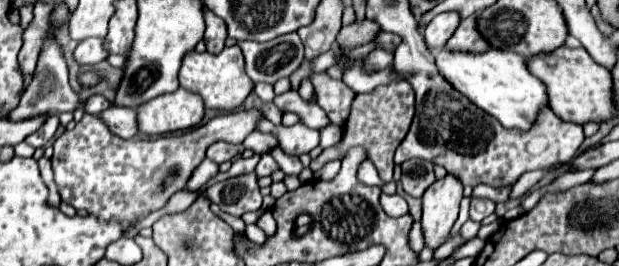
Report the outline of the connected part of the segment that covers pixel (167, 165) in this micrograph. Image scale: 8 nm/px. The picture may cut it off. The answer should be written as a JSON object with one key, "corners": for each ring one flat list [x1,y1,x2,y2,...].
{"corners":[[238,109,218,115,206,125,186,133,172,133,152,139,120,139,108,133,108,127,96,115,84,115,74,129,64,131,54,141,52,169,56,185,66,203,74,209,86,209,100,219,132,221,166,205,166,201,184,185,192,171,202,163,206,149,216,141,242,143,262,115,254,109]]}

